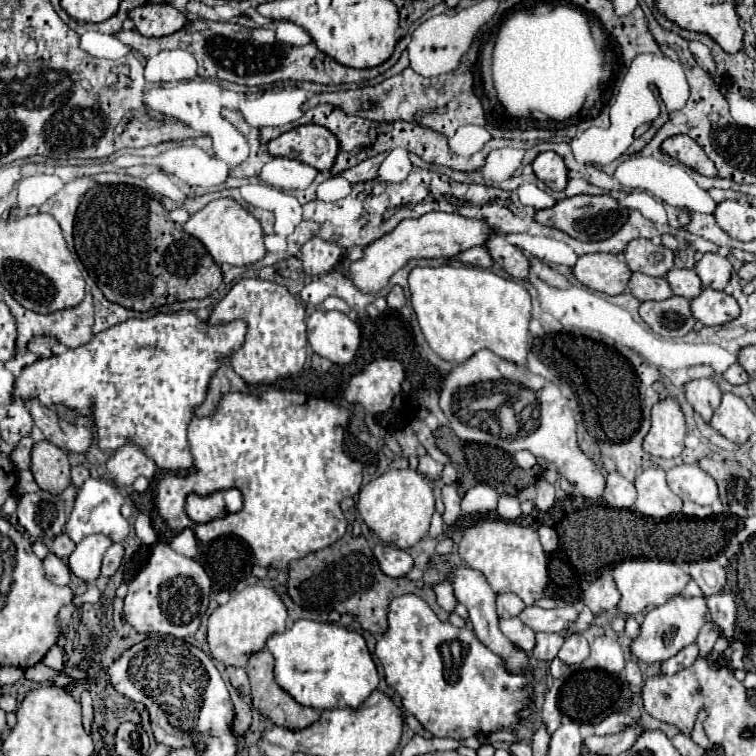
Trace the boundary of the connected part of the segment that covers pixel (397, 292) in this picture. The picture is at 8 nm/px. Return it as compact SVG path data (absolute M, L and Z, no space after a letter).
M395 286L389 296L387 296L387 304L395 310L401 310L405 306L405 296L403 296L403 288L401 286Z

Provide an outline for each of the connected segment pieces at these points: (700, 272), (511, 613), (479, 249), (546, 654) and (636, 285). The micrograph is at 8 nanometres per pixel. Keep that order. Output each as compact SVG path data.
M703 254L695 262L695 272L703 288L723 290L731 278L731 262L727 258L721 258L719 254Z
M501 594L497 596L497 614L499 618L515 618L525 610L525 602L517 594Z
M473 246L469 250L463 250L455 256L455 260L463 262L463 264L471 264L471 266L479 266L479 268L491 268L495 262L491 262L491 256L487 254L485 246Z
M537 632L537 638L535 638L537 642L535 642L535 648L533 648L533 658L537 658L537 660L547 660L547 662L551 662L555 656L557 656L557 652L559 652L559 648L563 646L563 636L561 634L549 634L549 632Z
M641 272L631 274L629 292L641 302L645 302L645 300L667 300L673 296L665 278L653 278L653 276L647 276Z

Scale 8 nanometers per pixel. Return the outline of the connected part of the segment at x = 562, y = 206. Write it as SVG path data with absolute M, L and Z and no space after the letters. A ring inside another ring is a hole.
M571 196L571 198L563 198L559 202L555 202L553 208L545 208L545 210L537 210L535 220L543 226L551 226L557 228L565 234L569 234L575 240L605 240L611 234L615 234L623 222L627 222L627 214L629 210L623 208L617 200L613 200L611 196Z

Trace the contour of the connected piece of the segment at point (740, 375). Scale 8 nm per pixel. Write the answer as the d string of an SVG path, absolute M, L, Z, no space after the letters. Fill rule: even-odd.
M739 364L729 366L729 368L723 372L723 378L725 378L729 384L743 384L743 382L747 382L747 380L749 380L747 372L745 372Z

